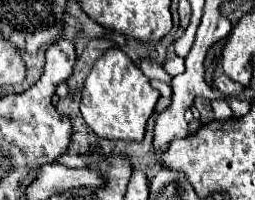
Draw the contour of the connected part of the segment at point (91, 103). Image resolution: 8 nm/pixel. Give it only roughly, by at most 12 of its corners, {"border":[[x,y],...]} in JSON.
{"border":[[120,49],[84,81],[80,111],[102,139],[142,141],[160,93]]}

